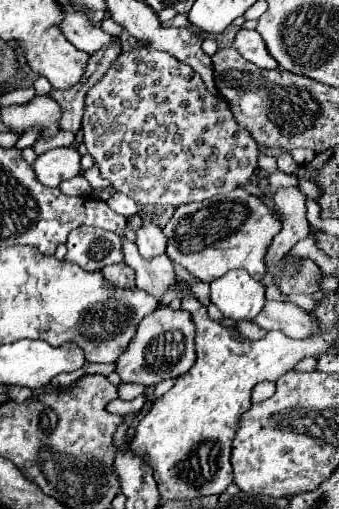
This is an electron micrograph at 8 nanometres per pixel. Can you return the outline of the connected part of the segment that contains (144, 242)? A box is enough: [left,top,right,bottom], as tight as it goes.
[136,224,166,258]

